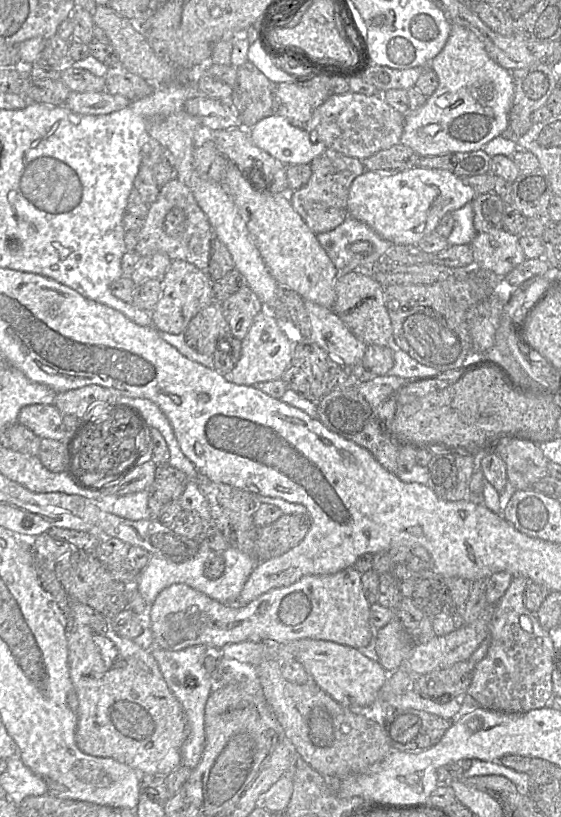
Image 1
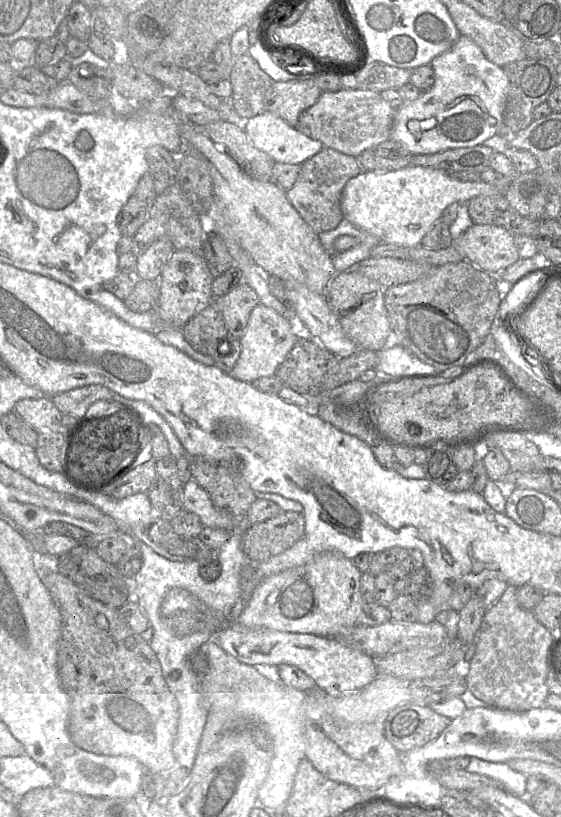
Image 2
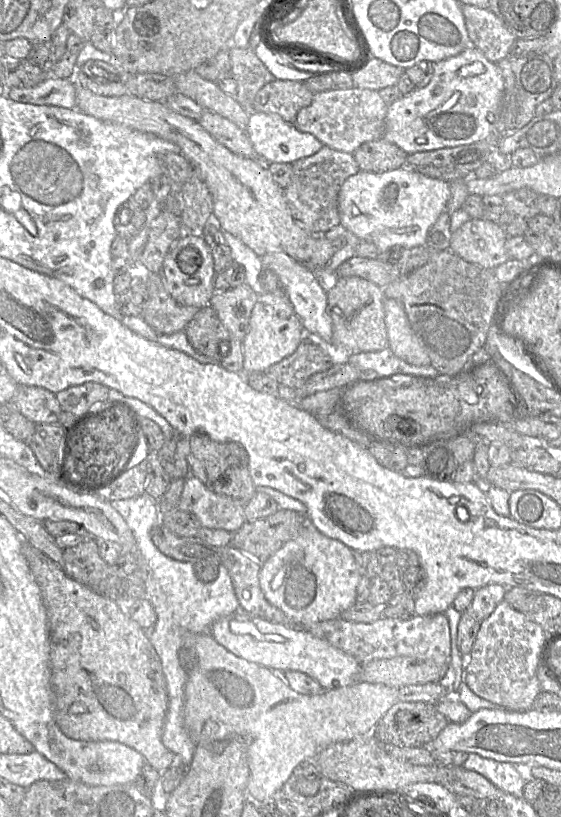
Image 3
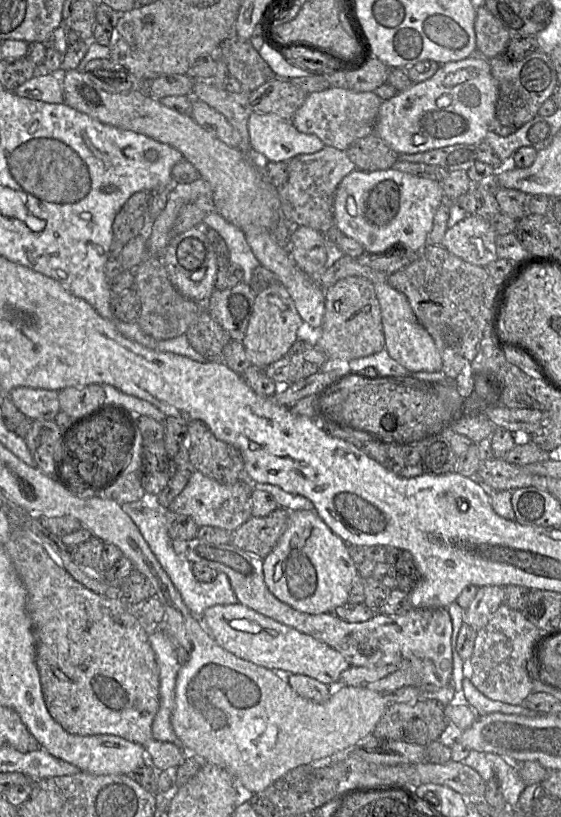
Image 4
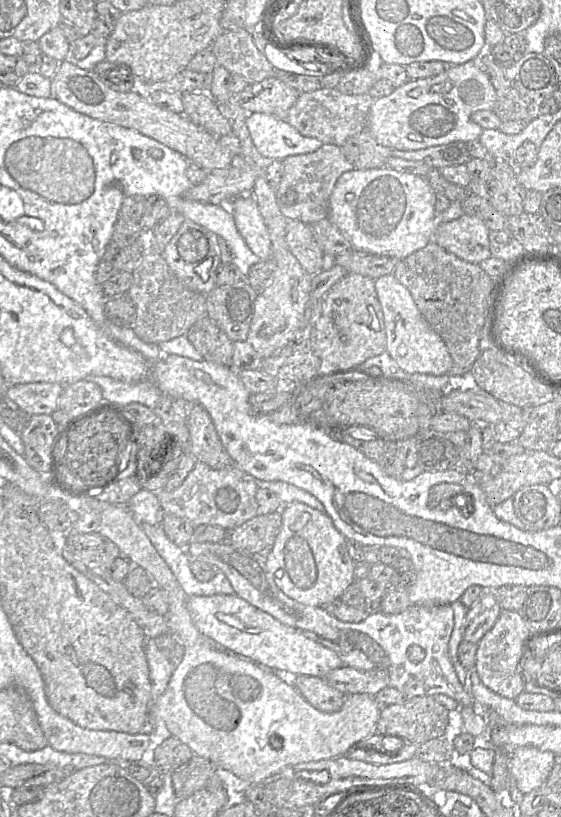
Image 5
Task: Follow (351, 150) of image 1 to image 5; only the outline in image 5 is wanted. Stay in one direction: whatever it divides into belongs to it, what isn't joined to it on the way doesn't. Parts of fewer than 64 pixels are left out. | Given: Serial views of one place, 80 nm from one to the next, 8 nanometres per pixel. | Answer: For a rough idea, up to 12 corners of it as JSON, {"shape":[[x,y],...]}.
{"shape":[[322,87],[300,93],[286,121],[342,147],[367,129],[374,100]]}

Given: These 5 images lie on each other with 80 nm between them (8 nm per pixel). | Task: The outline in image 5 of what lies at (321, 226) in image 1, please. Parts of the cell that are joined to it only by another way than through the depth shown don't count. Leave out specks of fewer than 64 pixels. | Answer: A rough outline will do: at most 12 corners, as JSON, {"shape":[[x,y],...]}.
{"shape":[[323,144],[282,160],[276,190],[287,219],[329,218],[338,178],[355,169]]}

